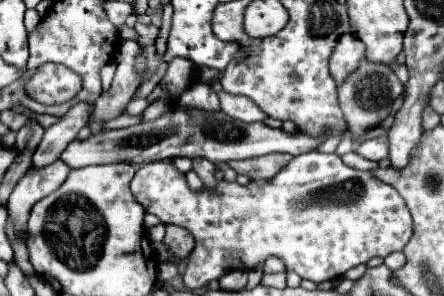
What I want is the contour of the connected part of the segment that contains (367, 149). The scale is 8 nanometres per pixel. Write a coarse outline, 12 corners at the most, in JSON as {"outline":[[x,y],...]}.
{"outline":[[388,137],[362,143],[356,153],[370,161],[388,157]]}

